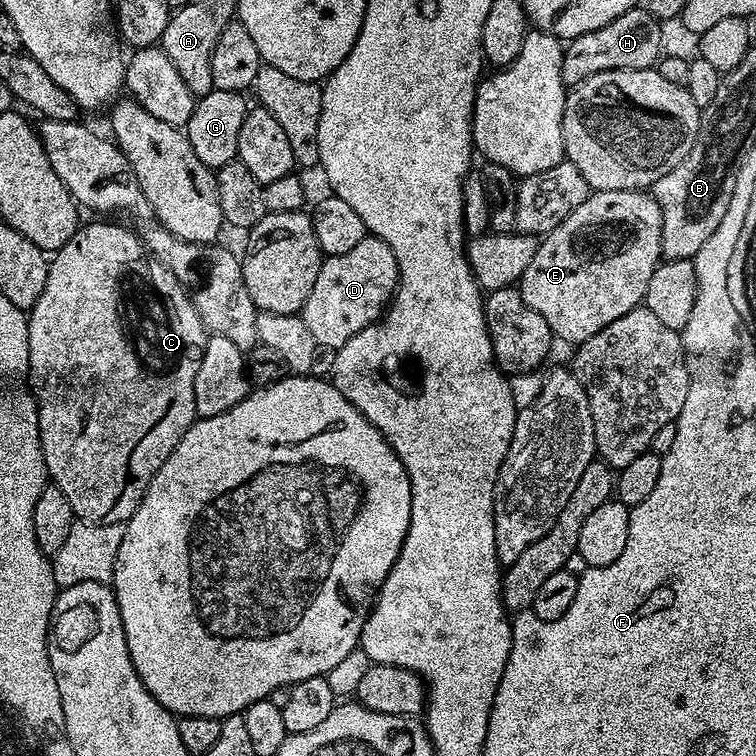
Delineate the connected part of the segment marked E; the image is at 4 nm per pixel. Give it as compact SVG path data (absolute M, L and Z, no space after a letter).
M644 190L593 191L578 210L537 243L534 258L520 275L518 287L526 306L546 318L553 337L579 346L586 338L594 338L602 326L610 326L614 318L622 318L622 314L643 305L650 274L662 263L661 246L662 210L652 195Z

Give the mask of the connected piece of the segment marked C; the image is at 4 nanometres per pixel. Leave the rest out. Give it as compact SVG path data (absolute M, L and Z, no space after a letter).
M86 224L77 227L76 233L56 249L48 266L46 286L36 305L27 313L28 384L36 398L42 454L49 481L66 494L73 517L86 524L124 524L142 502L162 462L170 458L186 430L198 419L194 406L194 378L198 378L198 362L202 362L209 333L204 331L204 323L198 318L198 310L192 304L187 287L174 278L168 267L148 253L148 247L133 229L131 232L120 224Z

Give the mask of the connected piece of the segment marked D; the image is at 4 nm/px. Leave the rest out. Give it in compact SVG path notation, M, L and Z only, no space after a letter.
M371 234L364 235L362 242L353 246L347 254L324 256L302 313L310 334L314 334L314 342L321 349L329 350L350 342L354 334L383 317L392 297L396 295L399 282L400 271L394 250Z

